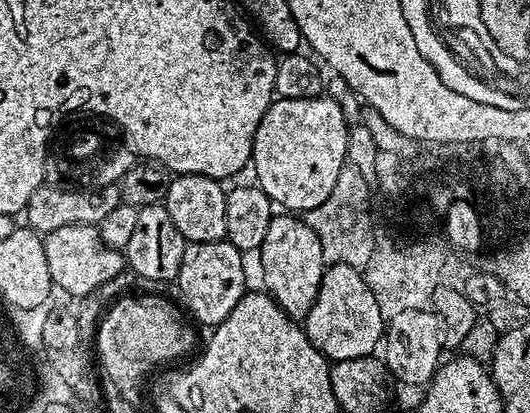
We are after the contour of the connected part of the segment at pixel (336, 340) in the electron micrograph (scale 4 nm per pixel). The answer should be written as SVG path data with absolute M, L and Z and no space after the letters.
M348 264L330 265L324 271L317 298L305 317L305 331L315 349L331 362L370 356L380 347L384 329L385 319L372 290L363 281L362 271Z

